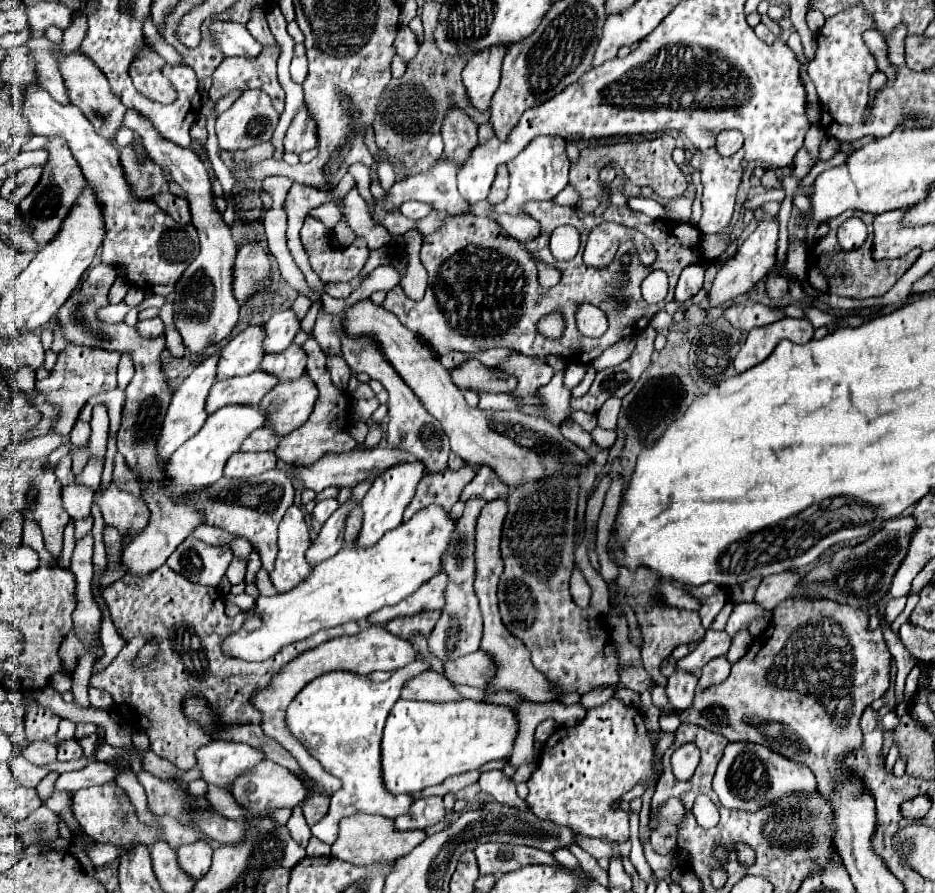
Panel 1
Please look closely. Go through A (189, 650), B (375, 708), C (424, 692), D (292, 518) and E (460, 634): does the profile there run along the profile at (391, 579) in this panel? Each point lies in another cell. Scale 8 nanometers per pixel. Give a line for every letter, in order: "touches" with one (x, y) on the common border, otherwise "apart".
A: touches (231, 635)
B: apart
C: apart
D: touches (299, 584)
E: touches (450, 545)

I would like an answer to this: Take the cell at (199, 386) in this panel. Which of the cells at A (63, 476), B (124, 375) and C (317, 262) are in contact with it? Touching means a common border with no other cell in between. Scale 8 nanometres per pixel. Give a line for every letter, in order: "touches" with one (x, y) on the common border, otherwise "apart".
A: apart
B: apart
C: apart

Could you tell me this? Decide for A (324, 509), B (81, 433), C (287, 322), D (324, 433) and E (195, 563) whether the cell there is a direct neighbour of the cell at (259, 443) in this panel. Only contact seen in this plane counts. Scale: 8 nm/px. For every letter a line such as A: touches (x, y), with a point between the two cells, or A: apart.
A: apart
B: apart
C: apart
D: touches (280, 444)
E: apart

